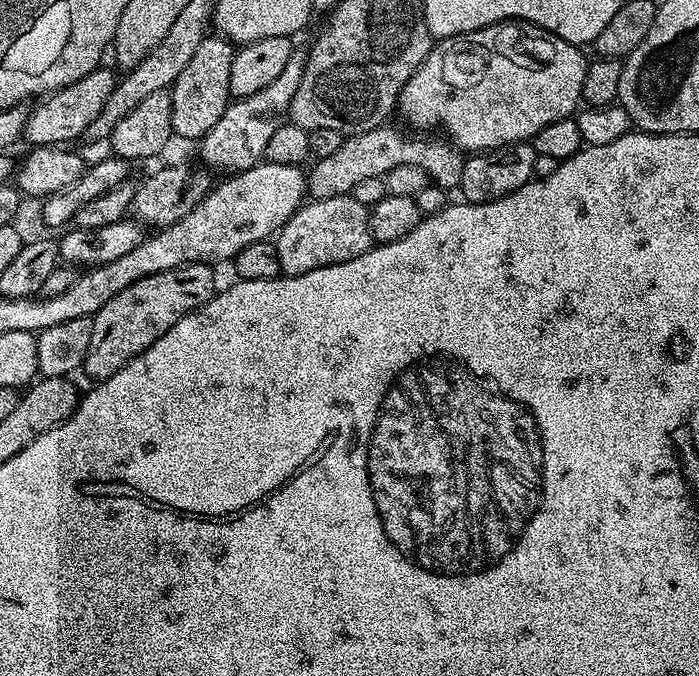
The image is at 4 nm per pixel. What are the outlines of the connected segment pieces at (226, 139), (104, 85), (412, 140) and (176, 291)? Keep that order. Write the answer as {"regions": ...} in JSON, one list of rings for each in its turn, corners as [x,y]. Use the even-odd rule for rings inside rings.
{"regions":[[[[293,47],[290,62],[286,62],[282,74],[278,74],[278,78],[274,78],[270,86],[262,86],[262,90],[233,99],[229,103],[222,118],[214,122],[212,129],[198,144],[200,156],[205,160],[201,161],[209,169],[221,168],[224,174],[235,174],[245,172],[247,168],[253,168],[264,160],[264,151],[274,135],[274,130],[278,130],[278,126],[288,116],[288,107],[290,102],[294,102],[294,93],[298,90],[298,82],[302,82],[307,60],[308,54],[303,47]]],[[[97,66],[93,72],[86,74],[78,82],[55,92],[45,95],[39,101],[37,108],[33,107],[28,113],[28,121],[24,127],[23,139],[29,140],[32,146],[68,146],[71,140],[83,137],[88,131],[90,122],[102,114],[106,100],[116,88],[117,73],[112,73],[105,66]]],[[[381,126],[374,130],[357,132],[344,138],[341,146],[334,154],[316,160],[306,172],[306,192],[313,200],[322,198],[338,198],[352,193],[354,188],[366,178],[380,178],[386,175],[394,166],[403,164],[417,164],[429,181],[439,184],[445,190],[459,189],[462,178],[462,166],[466,159],[465,153],[455,144],[436,134],[428,134],[423,140],[423,135],[408,134],[403,136],[396,128]],[[437,136],[437,137],[436,137]],[[439,138],[441,140],[439,140]]],[[[184,264],[174,270],[150,274],[134,282],[134,286],[126,286],[122,294],[114,294],[92,317],[90,350],[86,350],[83,375],[88,375],[92,382],[110,379],[119,368],[158,342],[174,322],[210,302],[218,291],[212,272],[215,271],[210,264]]]]}

